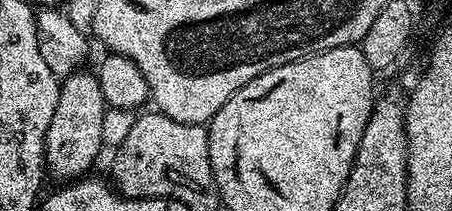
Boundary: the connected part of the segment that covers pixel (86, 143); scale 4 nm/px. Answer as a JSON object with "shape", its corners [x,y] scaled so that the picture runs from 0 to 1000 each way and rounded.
{"shape":[[[168,341],[137,374],[131,417],[126,512],[108,588],[100,664],[100,806],[106,829],[131,853],[173,853],[232,711],[223,645],[223,569],[241,517],[237,479],[223,455],[223,398],[208,346]]]}

